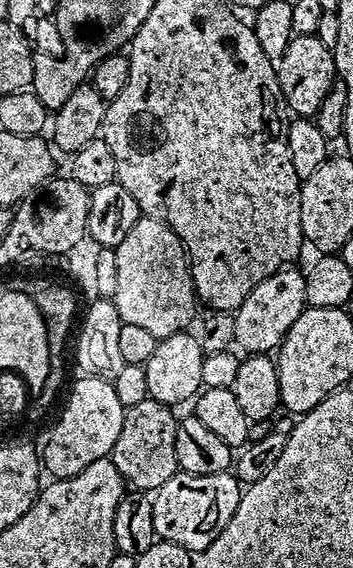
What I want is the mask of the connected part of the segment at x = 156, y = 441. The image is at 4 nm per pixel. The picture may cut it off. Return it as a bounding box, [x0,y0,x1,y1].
[110,397,180,491]

